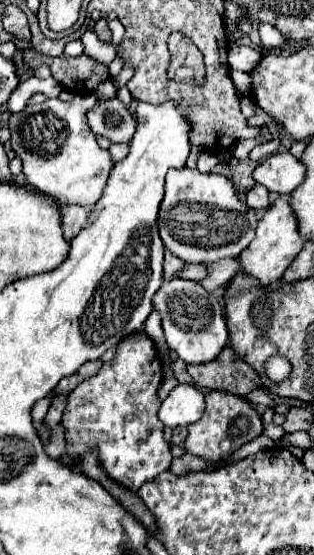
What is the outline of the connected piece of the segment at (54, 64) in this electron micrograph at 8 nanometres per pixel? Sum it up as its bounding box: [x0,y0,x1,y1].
[23,48,109,92]

